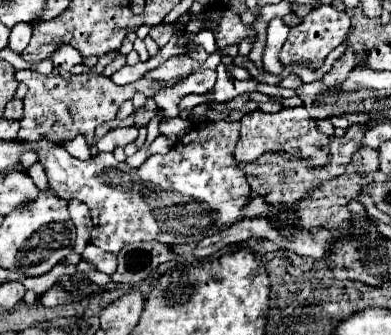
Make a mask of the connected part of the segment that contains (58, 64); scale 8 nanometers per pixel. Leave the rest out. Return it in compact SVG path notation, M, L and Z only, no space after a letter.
M59 45L55 53L51 53L49 61L55 65L57 71L71 71L75 65L83 63L83 57L71 45Z

